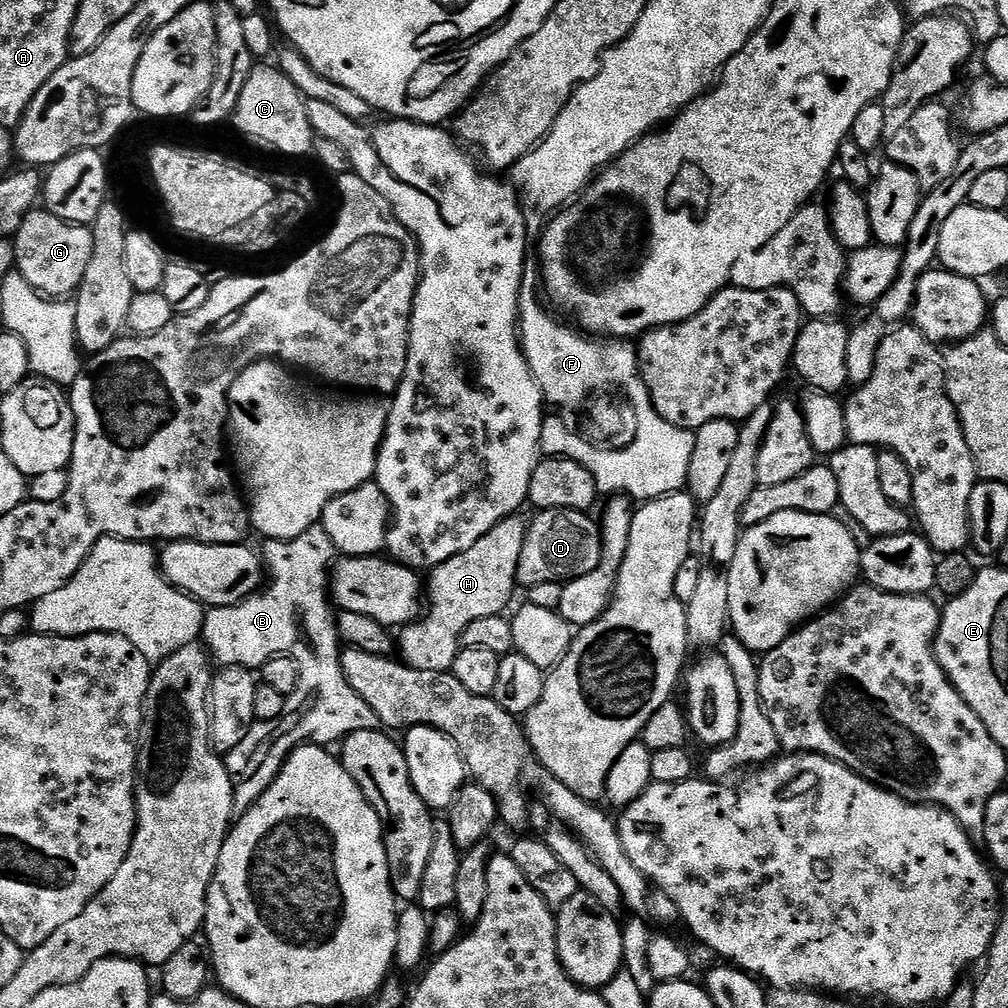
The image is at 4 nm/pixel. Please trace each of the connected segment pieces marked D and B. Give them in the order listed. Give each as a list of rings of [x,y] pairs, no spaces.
[[[541,508],[535,515],[528,520],[526,542],[522,542],[522,554],[518,557],[516,582],[521,589],[542,586],[542,582],[564,584],[590,574],[598,566],[602,554],[600,526],[589,513]]]
[[[317,526],[306,530],[302,534],[298,534],[298,538],[290,538],[289,540],[270,540],[263,541],[264,548],[262,547],[262,559],[266,565],[266,583],[261,587],[259,592],[254,593],[253,596],[247,596],[240,604],[231,604],[230,606],[222,606],[221,608],[208,608],[204,614],[204,631],[202,633],[202,643],[208,649],[211,659],[217,665],[227,666],[229,664],[237,664],[240,668],[250,668],[259,670],[263,668],[264,663],[270,658],[275,656],[293,656],[298,662],[300,667],[300,681],[294,690],[294,694],[290,694],[284,701],[285,715],[281,716],[279,720],[275,721],[273,732],[268,732],[264,736],[264,748],[260,748],[248,761],[244,764],[244,769],[241,770],[240,776],[238,772],[238,779],[234,784],[234,806],[232,807],[233,813],[237,817],[244,816],[252,808],[252,803],[264,793],[265,790],[276,780],[278,775],[284,768],[284,763],[288,760],[289,756],[296,751],[297,748],[305,744],[315,744],[317,746],[333,746],[332,744],[339,745],[345,736],[361,732],[362,730],[377,730],[381,727],[378,714],[374,710],[370,710],[370,706],[366,706],[366,702],[358,694],[358,690],[354,690],[354,686],[350,686],[350,682],[346,678],[346,674],[342,670],[342,662],[340,661],[340,653],[342,651],[342,641],[338,631],[337,621],[334,619],[334,608],[330,603],[330,569],[337,559],[338,553],[334,542],[330,542],[330,534],[326,534],[326,530],[322,526]]]

